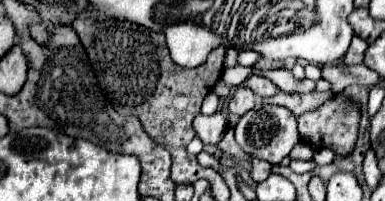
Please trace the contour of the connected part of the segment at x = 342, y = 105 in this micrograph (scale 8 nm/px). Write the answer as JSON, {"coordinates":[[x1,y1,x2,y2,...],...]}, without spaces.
{"coordinates":[[335,94,331,100,321,104,317,110,305,112,297,118,297,130,305,144,309,144,315,150,329,148,339,156,349,156,355,150,355,142,359,136,359,118,361,108,355,100,347,98,345,94]]}

